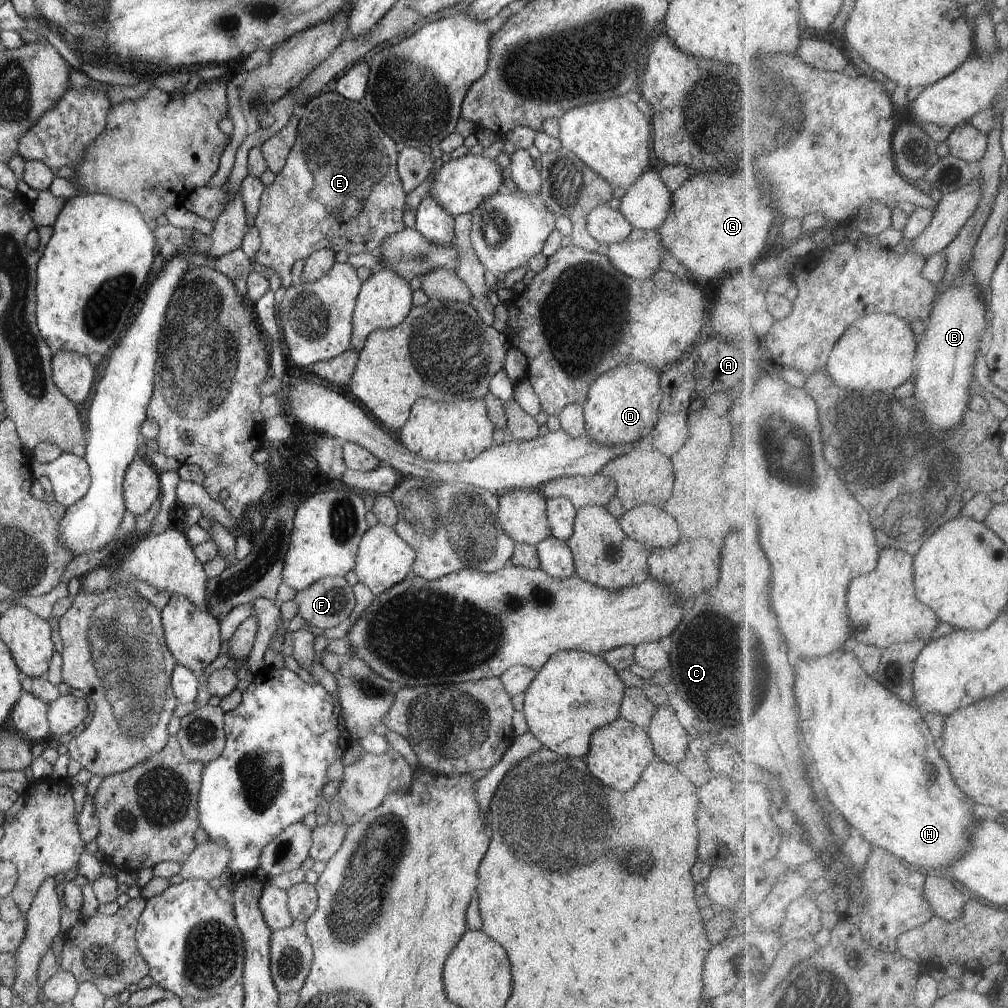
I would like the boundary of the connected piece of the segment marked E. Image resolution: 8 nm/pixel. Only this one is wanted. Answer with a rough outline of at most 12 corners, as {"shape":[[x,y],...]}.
{"shape":[[358,102],[303,104],[254,220],[298,284],[321,249],[406,228],[397,143]]}

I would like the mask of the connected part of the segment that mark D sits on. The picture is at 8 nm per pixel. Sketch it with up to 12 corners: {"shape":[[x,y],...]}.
{"shape":[[660,372],[600,374],[582,404],[598,444],[632,444],[660,419]]}

